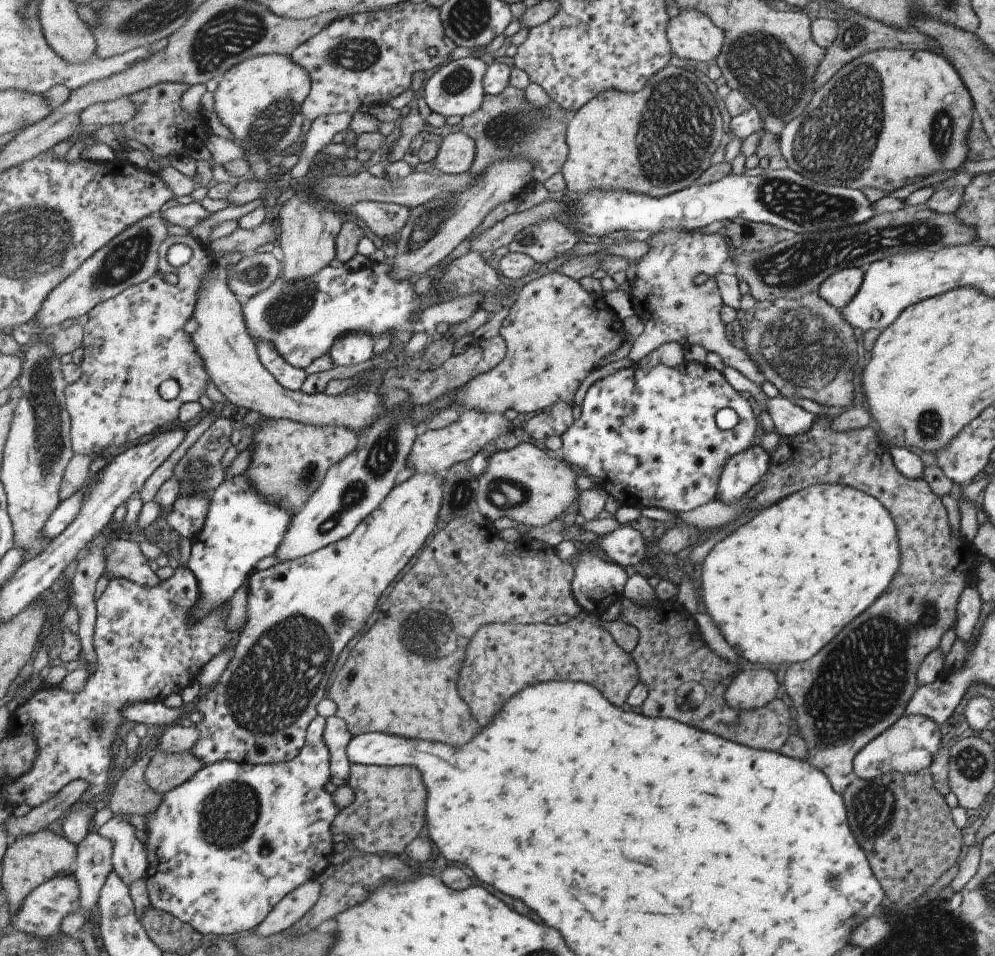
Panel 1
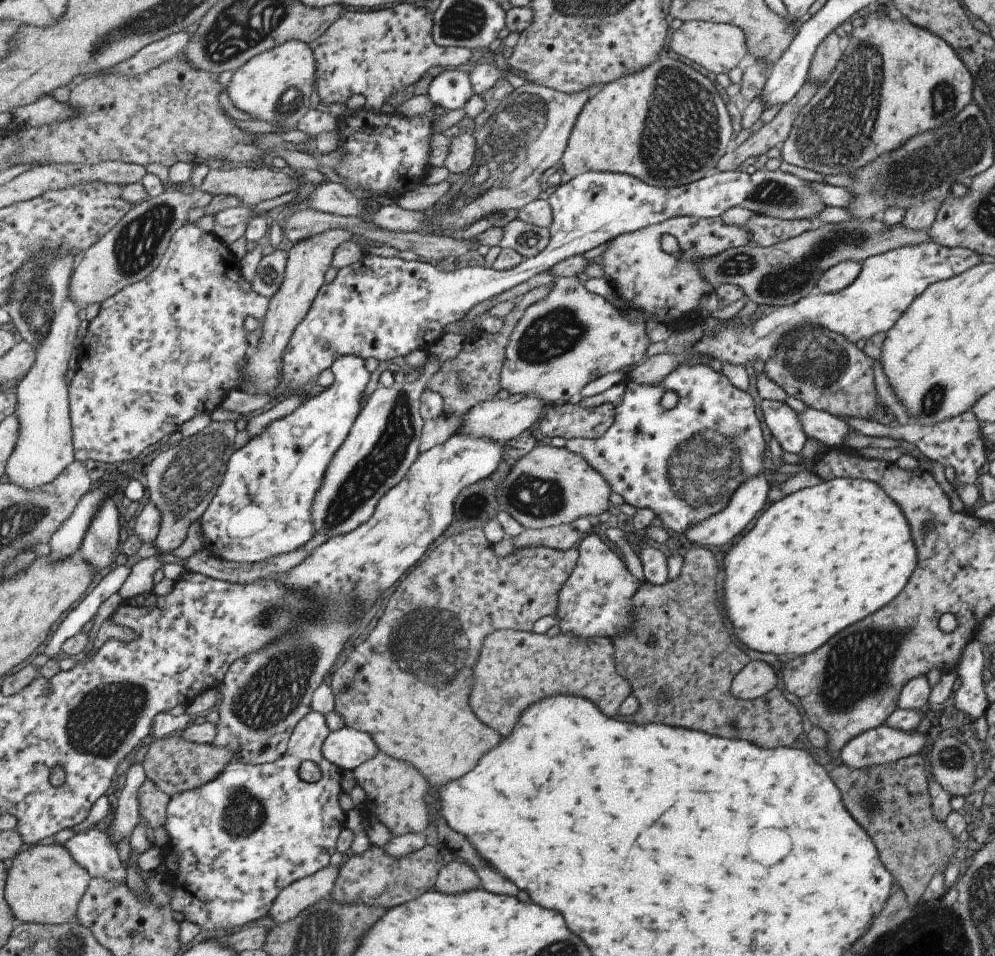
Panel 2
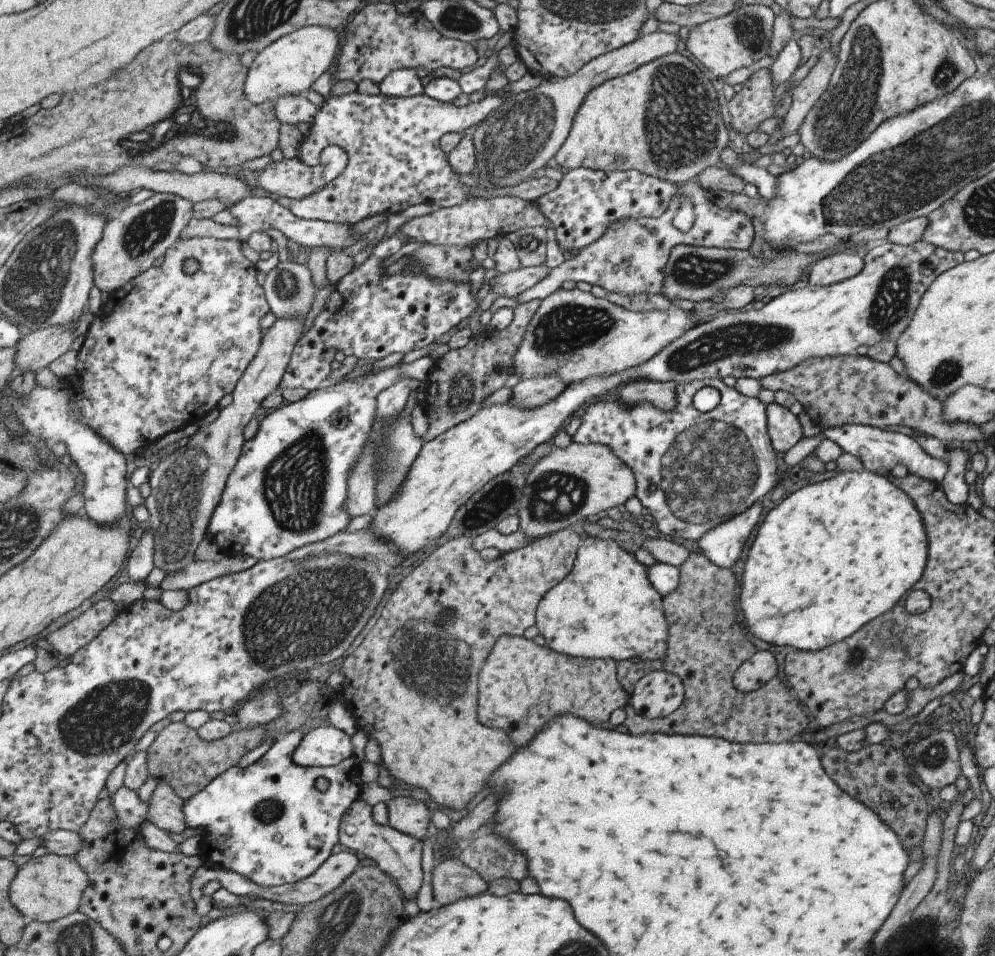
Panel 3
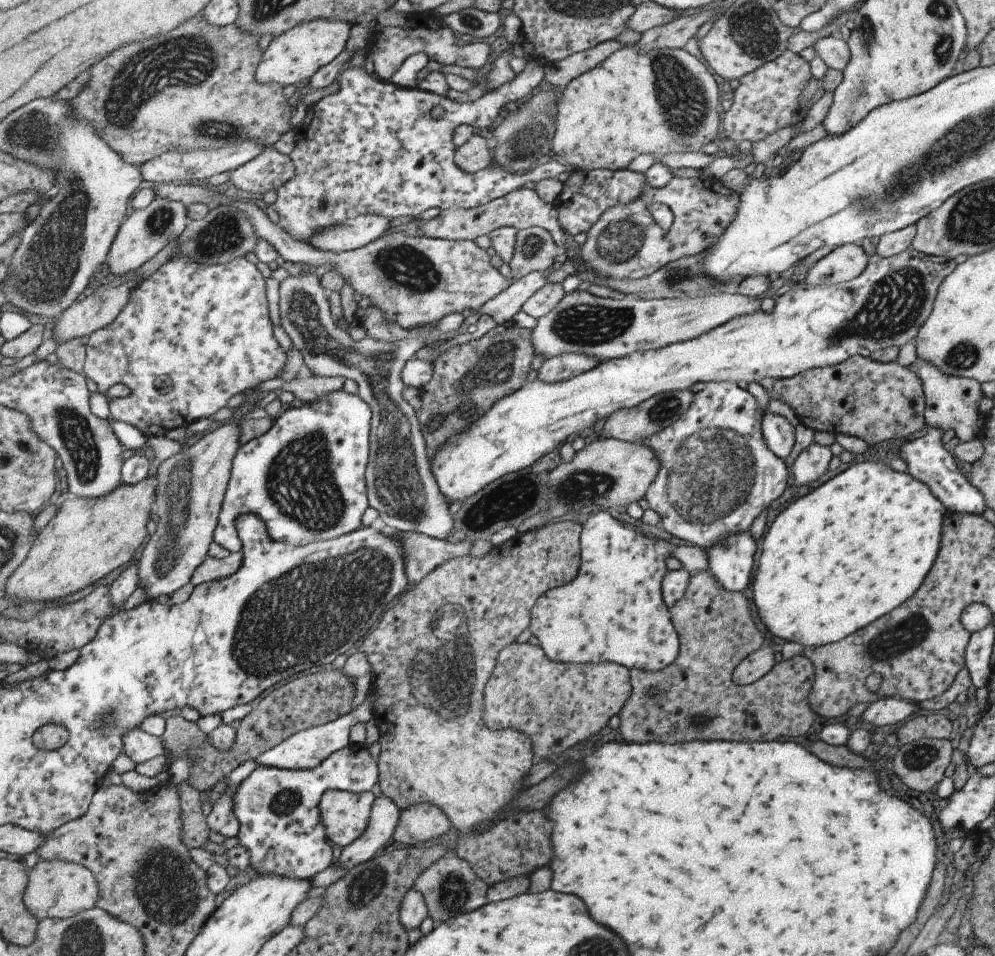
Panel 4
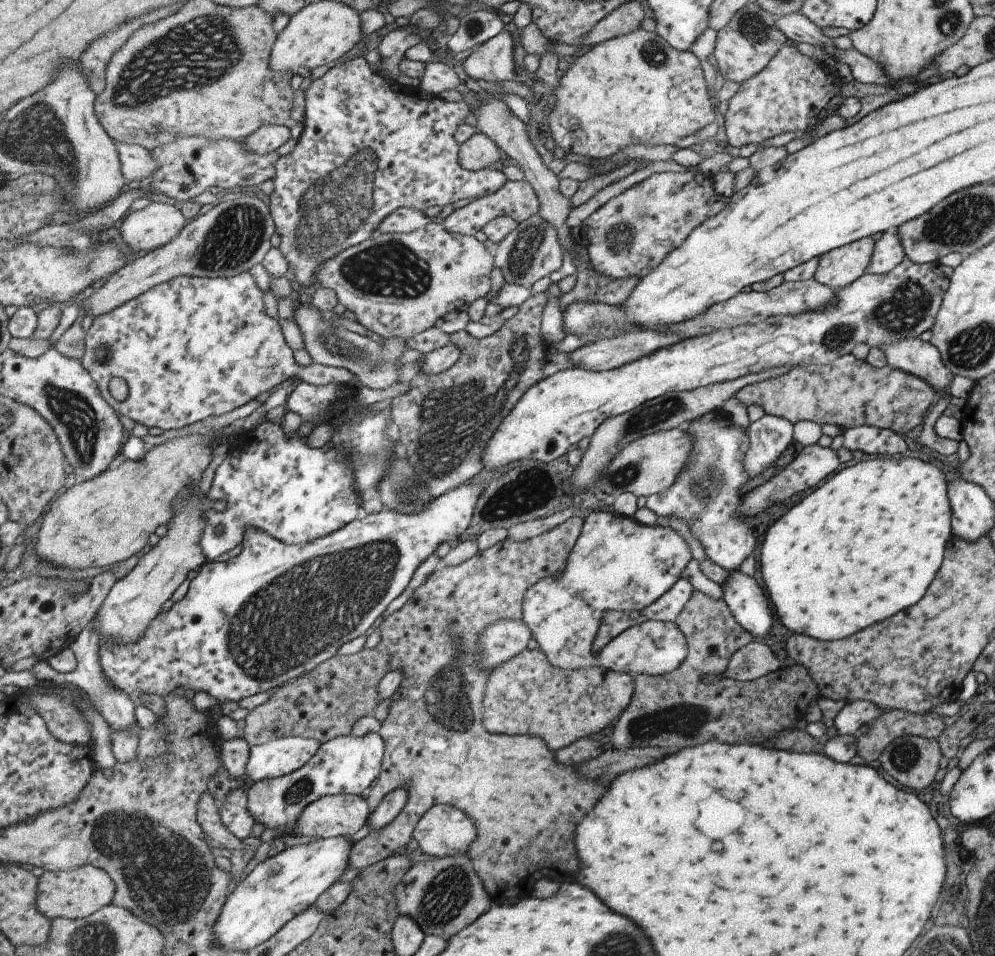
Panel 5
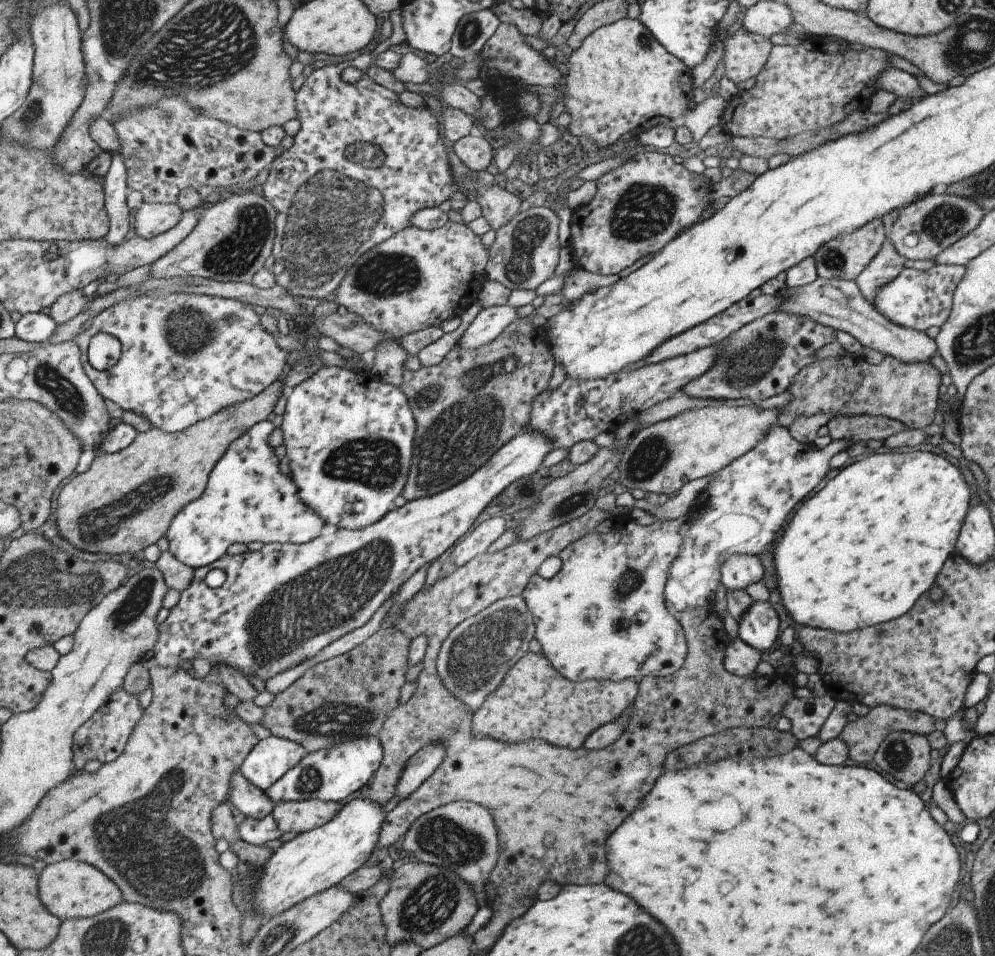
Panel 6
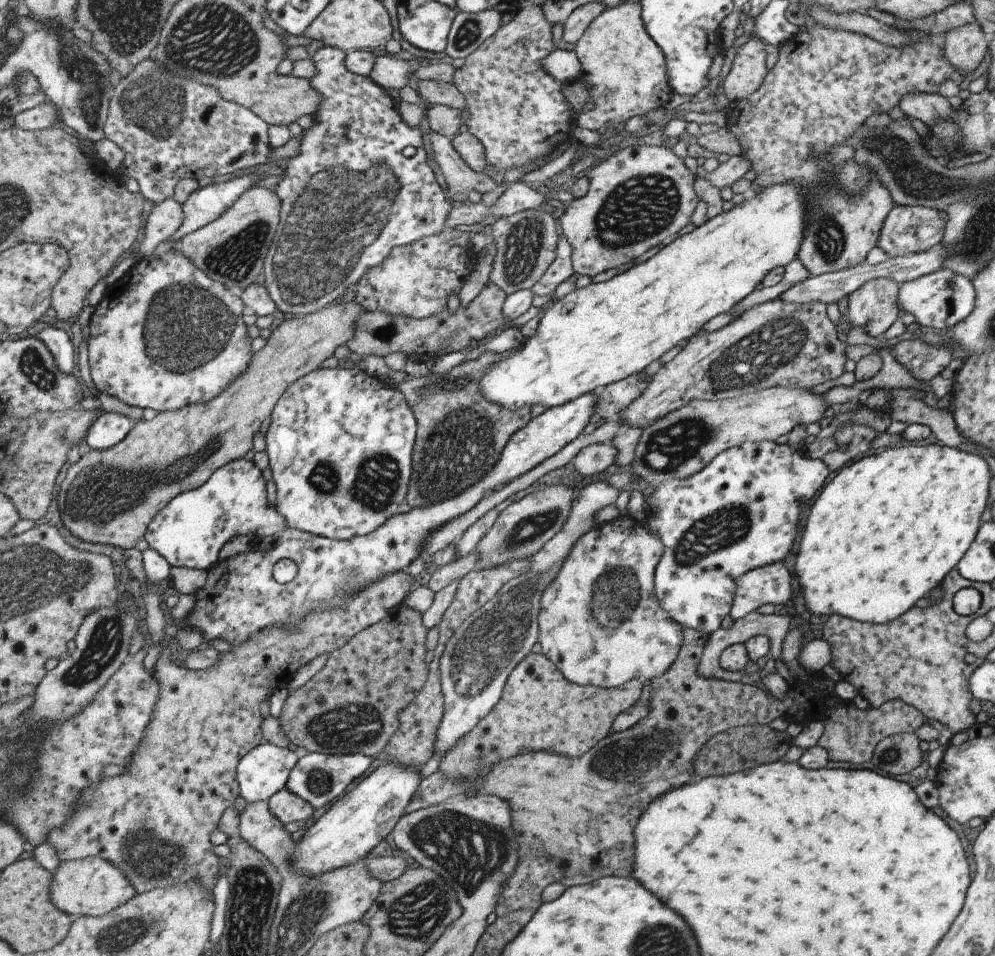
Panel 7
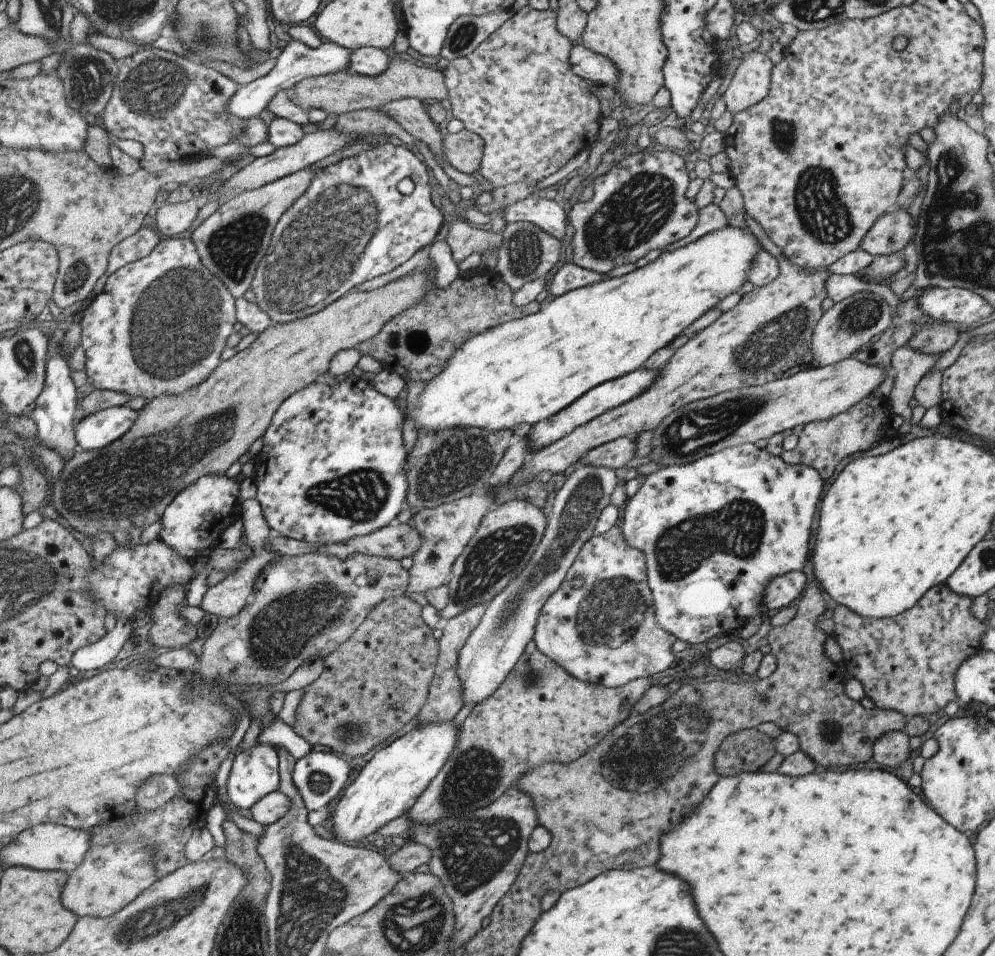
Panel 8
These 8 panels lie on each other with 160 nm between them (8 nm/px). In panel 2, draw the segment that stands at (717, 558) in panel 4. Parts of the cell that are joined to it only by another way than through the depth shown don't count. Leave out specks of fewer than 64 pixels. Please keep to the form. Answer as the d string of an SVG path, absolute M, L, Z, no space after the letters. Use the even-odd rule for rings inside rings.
M755 475L744 480L735 491L730 494L727 504L720 508L716 513L709 515L706 519L700 520L697 524L692 524L682 534L691 542L707 546L721 546L733 542L741 530L745 530L745 526L759 514L761 508L765 508L767 504L767 490L769 490L769 482L763 475Z

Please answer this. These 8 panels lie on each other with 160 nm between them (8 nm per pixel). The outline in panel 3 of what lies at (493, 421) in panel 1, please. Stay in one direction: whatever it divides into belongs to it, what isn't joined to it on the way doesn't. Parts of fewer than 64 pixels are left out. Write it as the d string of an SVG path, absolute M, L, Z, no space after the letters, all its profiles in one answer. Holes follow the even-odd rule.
M557 375L536 376L515 384L508 402L518 409L529 411L552 401L566 386Z

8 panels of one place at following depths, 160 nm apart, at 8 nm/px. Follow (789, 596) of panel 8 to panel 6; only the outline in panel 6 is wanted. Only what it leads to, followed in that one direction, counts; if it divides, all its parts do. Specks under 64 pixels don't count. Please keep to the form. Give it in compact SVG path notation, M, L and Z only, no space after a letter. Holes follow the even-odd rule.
M729 555L719 565L720 580L727 591L745 591L747 584L761 581L766 572L755 555Z

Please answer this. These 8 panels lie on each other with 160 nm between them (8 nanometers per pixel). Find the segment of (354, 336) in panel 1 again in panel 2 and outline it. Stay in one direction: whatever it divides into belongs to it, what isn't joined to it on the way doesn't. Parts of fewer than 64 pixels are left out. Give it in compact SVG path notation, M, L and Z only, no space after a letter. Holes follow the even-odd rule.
M359 355L337 356L332 366L334 382L327 390L307 399L288 417L268 425L259 436L234 452L229 459L222 486L200 520L203 546L207 546L213 555L230 563L258 563L297 551L297 548L313 538L317 532L313 520L315 497L318 496L338 448L349 436L361 412L359 400L369 382L369 373L363 367L363 360Z

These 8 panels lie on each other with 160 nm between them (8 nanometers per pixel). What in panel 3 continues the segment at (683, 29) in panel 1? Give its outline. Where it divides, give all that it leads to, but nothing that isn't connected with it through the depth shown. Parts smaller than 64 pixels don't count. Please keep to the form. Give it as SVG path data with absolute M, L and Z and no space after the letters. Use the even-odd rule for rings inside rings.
M739 4L725 16L695 25L684 39L687 52L713 76L724 78L737 68L749 66L767 55L774 14L762 5Z

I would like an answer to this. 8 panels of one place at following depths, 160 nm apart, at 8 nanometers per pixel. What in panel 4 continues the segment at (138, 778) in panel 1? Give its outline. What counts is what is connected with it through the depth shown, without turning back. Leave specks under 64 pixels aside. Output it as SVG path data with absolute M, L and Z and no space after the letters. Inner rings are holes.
M187 780L178 790L182 800L182 820L185 822L183 840L187 848L201 848L209 838L212 828L208 825L208 810L203 807L203 793L190 786Z

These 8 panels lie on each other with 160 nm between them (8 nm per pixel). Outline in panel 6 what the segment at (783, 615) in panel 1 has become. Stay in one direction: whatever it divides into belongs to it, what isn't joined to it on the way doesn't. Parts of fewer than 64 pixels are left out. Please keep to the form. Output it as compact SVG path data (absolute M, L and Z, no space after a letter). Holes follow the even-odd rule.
M909 450L909 452L888 451L885 454L866 453L863 460L841 468L825 486L809 496L801 506L793 512L791 520L785 524L779 541L772 546L770 573L776 578L776 589L781 604L787 614L797 623L811 629L823 629L836 633L848 633L865 627L884 623L905 614L915 601L927 591L939 574L942 564L954 551L954 544L962 527L962 520L968 512L969 485L964 481L959 468L950 463L948 457L939 456L928 451Z

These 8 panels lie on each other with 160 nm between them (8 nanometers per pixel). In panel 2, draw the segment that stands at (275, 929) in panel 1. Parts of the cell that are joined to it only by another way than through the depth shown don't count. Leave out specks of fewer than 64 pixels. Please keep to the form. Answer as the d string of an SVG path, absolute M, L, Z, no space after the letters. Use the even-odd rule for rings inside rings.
M325 867L314 875L285 888L282 894L275 899L269 916L277 923L285 923L296 919L303 911L317 906L323 899L329 898L335 886L335 877L338 867Z

